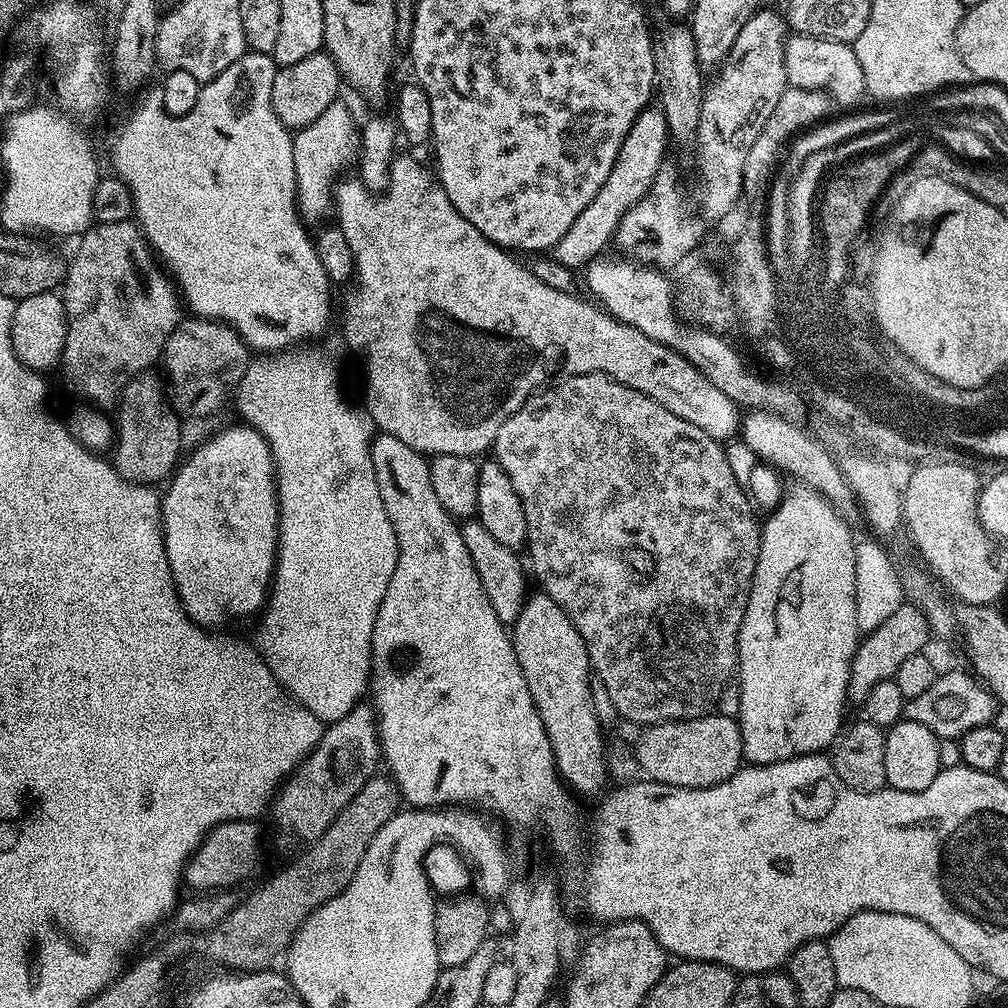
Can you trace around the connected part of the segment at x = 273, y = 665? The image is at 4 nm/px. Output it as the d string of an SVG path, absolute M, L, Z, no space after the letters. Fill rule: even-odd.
M300 346L295 350L285 350L275 354L264 354L253 359L236 385L234 401L240 411L239 419L243 423L257 428L272 448L272 462L276 465L276 500L280 503L280 544L276 548L276 570L272 577L272 587L268 599L259 613L260 625L256 628L255 647L258 649L263 663L276 676L281 689L299 707L310 710L322 722L331 722L338 718L346 718L350 710L365 699L366 689L370 684L370 673L373 671L372 635L374 622L378 618L378 610L382 606L382 598L386 594L386 586L390 586L390 578L394 574L394 566L398 562L400 547L394 534L394 526L390 526L390 518L386 518L386 510L382 506L382 494L378 494L378 482L374 478L374 462L372 461L372 436L368 432L369 425L344 401L340 393L340 380L336 377L336 364L328 356L323 356L312 346Z

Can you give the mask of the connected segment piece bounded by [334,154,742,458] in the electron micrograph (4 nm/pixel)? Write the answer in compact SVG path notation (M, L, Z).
M397 155L392 161L390 170L390 182L385 192L373 194L364 187L364 183L358 178L352 180L341 179L334 188L334 216L338 219L338 227L342 234L346 234L346 246L350 246L352 263L354 265L354 283L351 285L352 297L344 308L344 340L354 355L360 356L364 363L364 404L368 407L367 419L373 425L377 424L380 432L390 434L406 442L416 452L427 454L429 457L441 456L442 454L462 454L473 458L479 457L479 452L484 452L493 447L498 430L510 414L514 414L528 401L528 397L541 386L549 383L551 378L564 376L581 376L582 374L594 374L600 372L603 376L614 378L642 394L646 398L654 398L670 414L678 414L678 418L686 418L686 422L694 422L698 430L710 434L715 440L728 442L737 435L742 424L742 412L733 400L726 398L702 370L698 370L682 354L662 346L662 342L654 342L646 338L638 330L634 330L629 324L623 324L615 320L603 308L597 306L591 299L579 300L579 295L562 290L554 290L554 286L546 286L546 282L538 282L534 278L531 267L519 264L517 257L511 251L492 244L450 202L446 190L433 169L424 164L419 164L412 156Z

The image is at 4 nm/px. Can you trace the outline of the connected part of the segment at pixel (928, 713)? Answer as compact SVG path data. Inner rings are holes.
M960 671L937 675L928 689L905 703L903 719L922 722L922 726L926 726L941 740L955 740L978 726L992 724L998 709L996 697L983 683L978 682L975 675Z

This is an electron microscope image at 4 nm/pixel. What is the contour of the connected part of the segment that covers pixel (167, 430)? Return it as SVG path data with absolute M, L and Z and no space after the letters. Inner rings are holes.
M149 370L146 372L139 372L133 380L129 380L126 387L120 391L120 399L115 405L114 413L114 451L111 453L113 456L110 456L111 463L114 465L115 470L119 476L124 480L128 480L131 484L147 484L149 486L159 485L159 480L161 482L167 481L171 477L174 469L177 467L178 461L181 459L182 451L180 452L180 423L182 423L181 417L177 413L173 412L166 395L166 384L159 375L155 376L155 371Z

